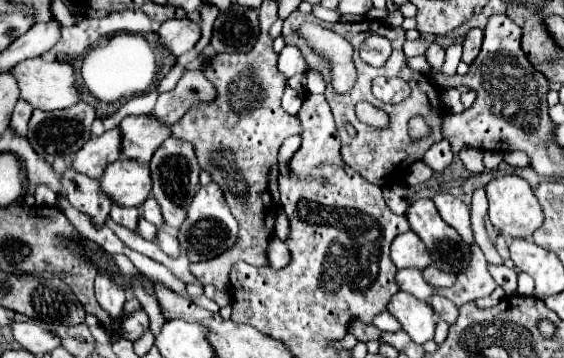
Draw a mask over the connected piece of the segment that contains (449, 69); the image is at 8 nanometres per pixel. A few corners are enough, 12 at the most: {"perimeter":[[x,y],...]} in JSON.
{"perimeter":[[461,43],[447,47],[443,73],[453,75],[461,61]]}

